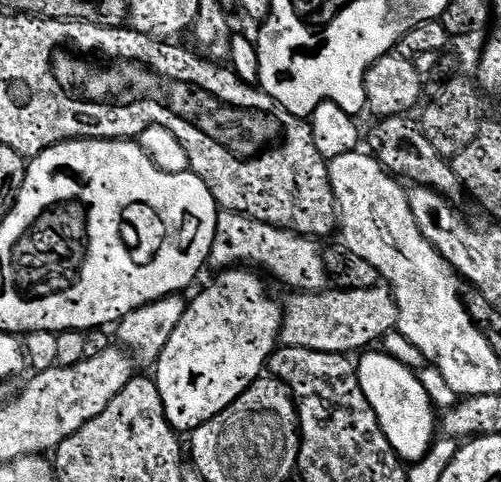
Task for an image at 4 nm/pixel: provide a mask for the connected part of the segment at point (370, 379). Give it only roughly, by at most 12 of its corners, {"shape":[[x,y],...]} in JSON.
{"shape":[[378,348],[357,359],[360,388],[403,463],[436,441],[419,375]]}

